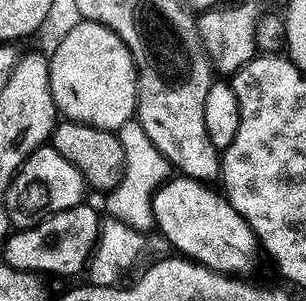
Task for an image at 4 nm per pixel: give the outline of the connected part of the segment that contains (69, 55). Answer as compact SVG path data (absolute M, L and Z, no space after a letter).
M88 22L72 30L64 39L62 46L63 59L73 64L77 73L74 74L73 80L55 78L51 82L49 89L53 91L53 100L57 104L58 113L66 121L86 124L89 127L117 134L125 123L137 115L137 65L133 63L133 55L129 53L129 47L110 28Z

